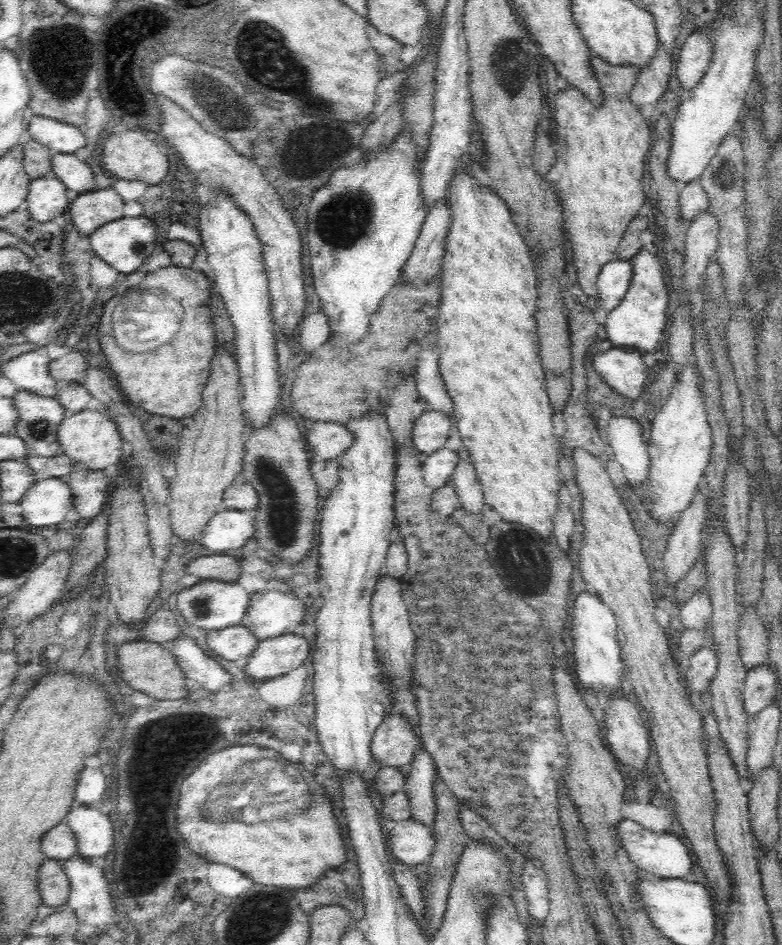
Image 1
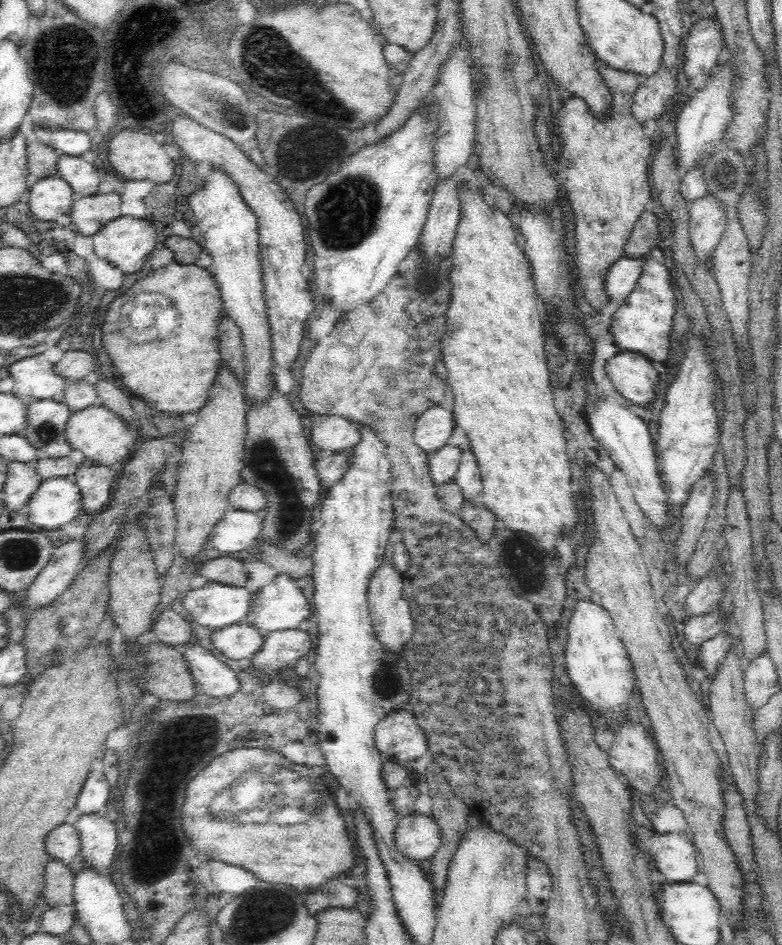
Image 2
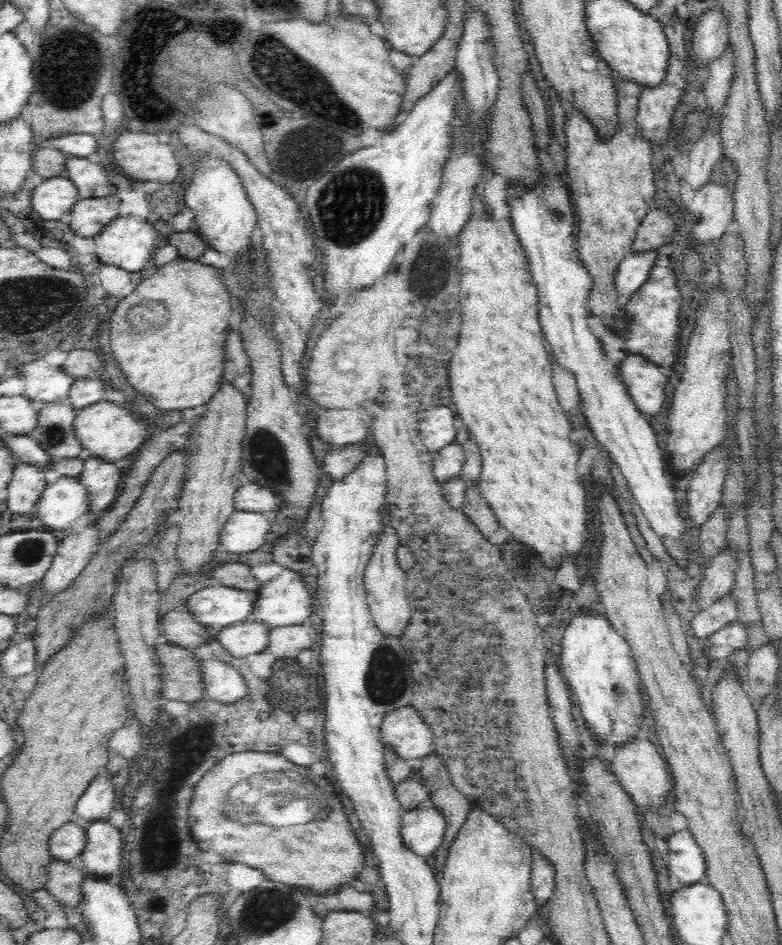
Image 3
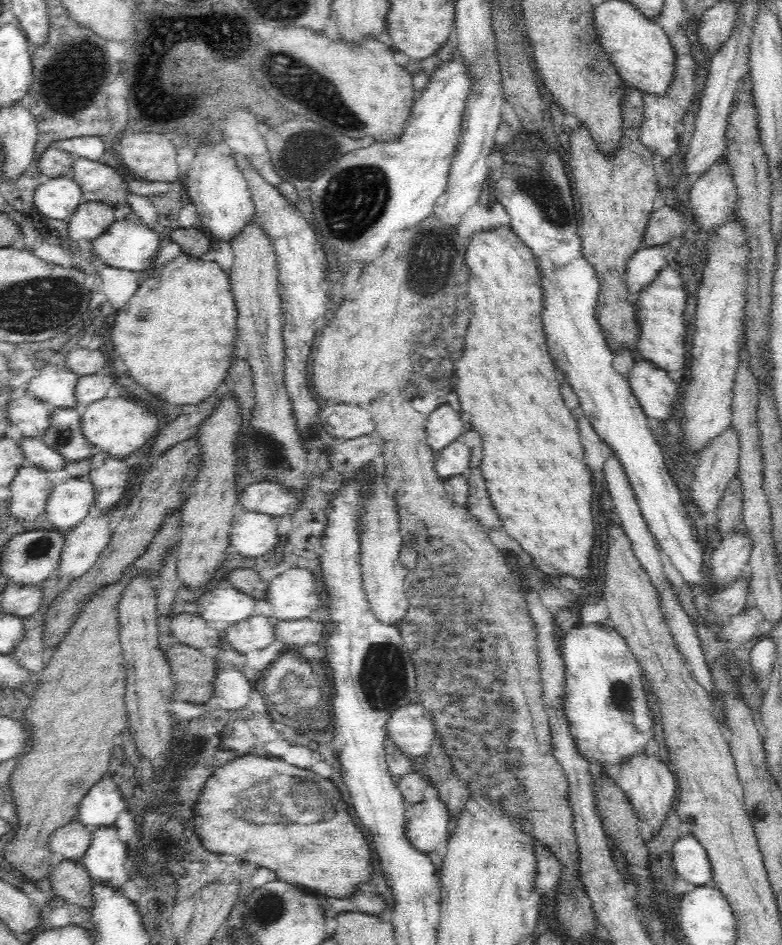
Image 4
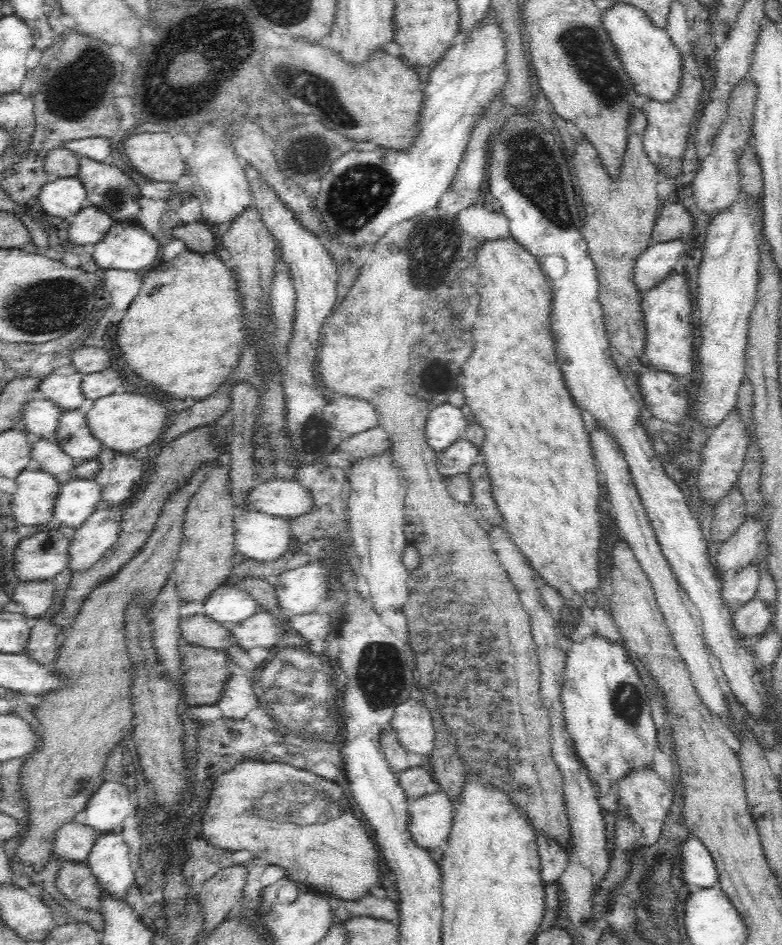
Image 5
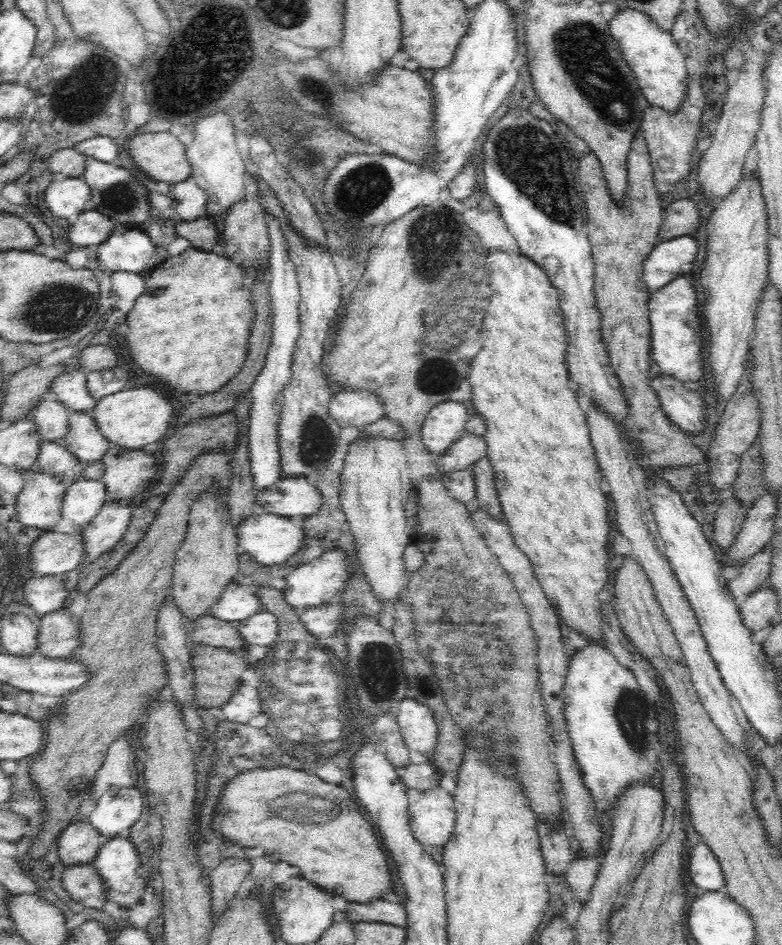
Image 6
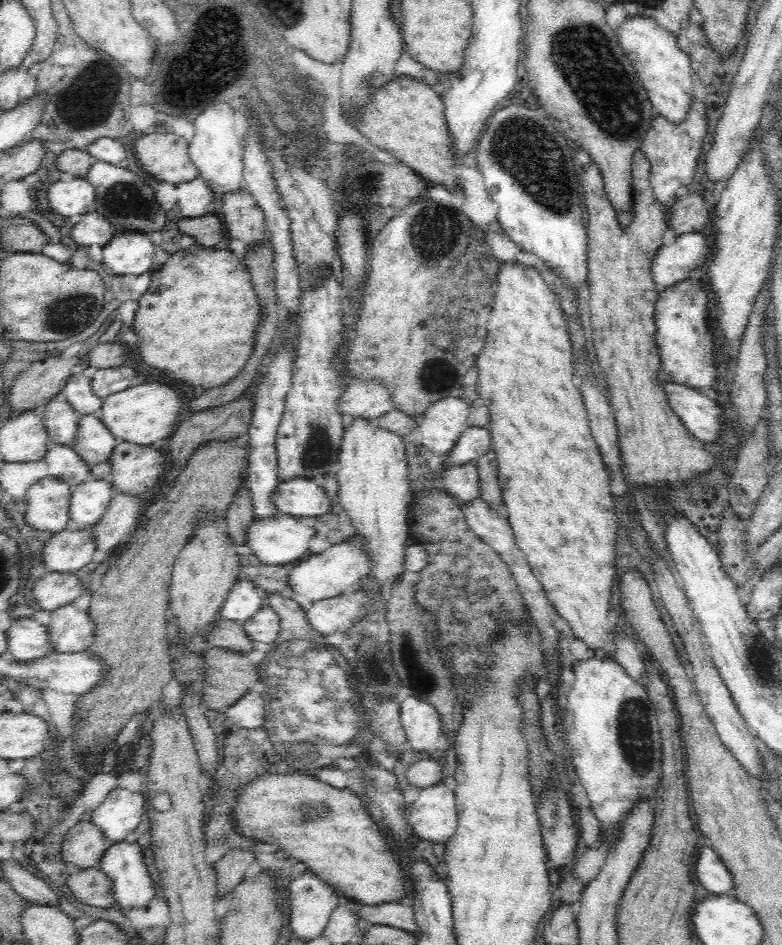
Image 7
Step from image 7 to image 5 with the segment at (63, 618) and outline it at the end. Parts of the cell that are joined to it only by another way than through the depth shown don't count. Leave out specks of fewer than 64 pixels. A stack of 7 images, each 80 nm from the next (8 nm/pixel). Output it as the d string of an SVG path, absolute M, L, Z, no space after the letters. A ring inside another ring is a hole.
M52 619L38 621L30 628L28 642L22 646L20 653L44 667L52 667L60 650L61 639L56 638L58 634L60 631Z

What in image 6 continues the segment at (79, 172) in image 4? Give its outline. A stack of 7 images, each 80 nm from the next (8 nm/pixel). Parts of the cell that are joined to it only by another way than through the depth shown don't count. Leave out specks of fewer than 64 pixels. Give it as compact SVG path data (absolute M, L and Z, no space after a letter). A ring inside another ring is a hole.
M88 157L84 158L84 172L81 176L90 189L89 207L113 220L115 224L141 228L149 222L148 192L130 172Z

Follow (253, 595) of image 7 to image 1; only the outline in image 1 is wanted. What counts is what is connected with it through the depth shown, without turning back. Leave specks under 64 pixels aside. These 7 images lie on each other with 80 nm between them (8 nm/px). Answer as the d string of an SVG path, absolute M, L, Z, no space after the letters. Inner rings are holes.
M224 580L200 581L190 587L182 588L176 592L176 608L184 617L184 621L192 626L207 631L220 630L232 625L242 625L242 619L246 614L251 594L236 581Z

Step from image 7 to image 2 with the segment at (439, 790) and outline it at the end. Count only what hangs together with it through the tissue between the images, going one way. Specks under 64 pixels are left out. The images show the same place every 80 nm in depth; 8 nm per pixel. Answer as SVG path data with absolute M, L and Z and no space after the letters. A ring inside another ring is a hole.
M405 816L396 823L394 840L404 857L418 863L434 856L440 846L440 829L432 816Z

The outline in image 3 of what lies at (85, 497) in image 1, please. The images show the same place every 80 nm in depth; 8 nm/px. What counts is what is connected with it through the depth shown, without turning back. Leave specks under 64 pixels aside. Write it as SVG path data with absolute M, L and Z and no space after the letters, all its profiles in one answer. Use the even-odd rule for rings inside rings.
M83 456L82 470L77 478L87 490L88 513L99 516L110 508L119 494L124 469L98 458Z

